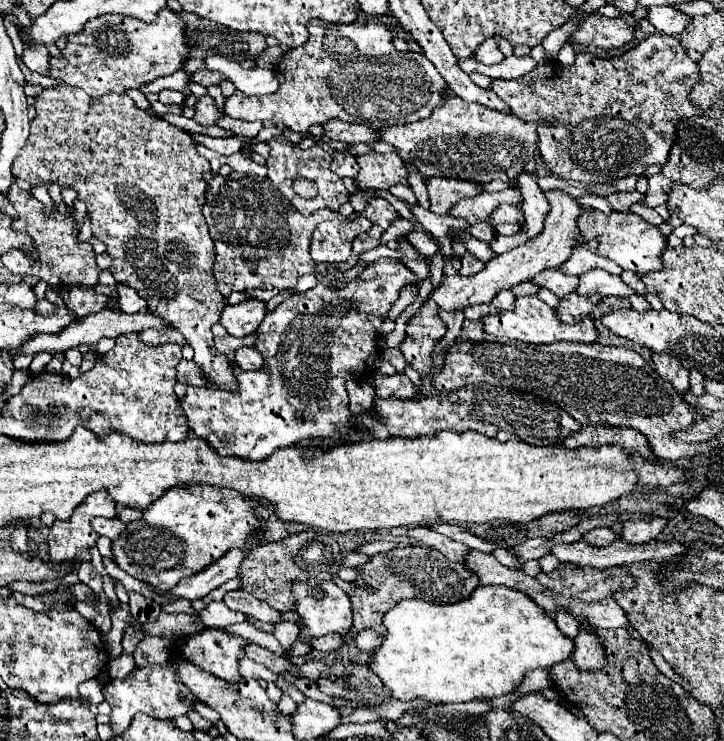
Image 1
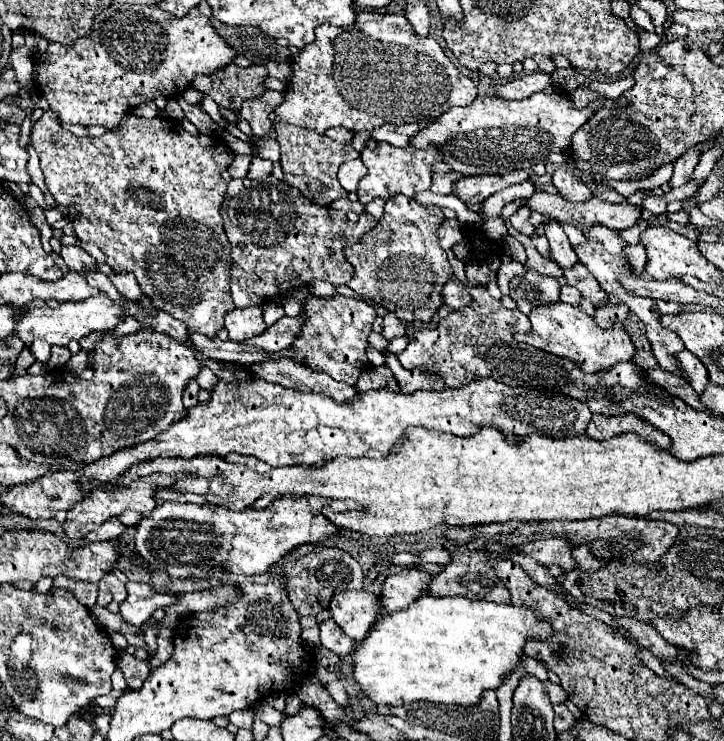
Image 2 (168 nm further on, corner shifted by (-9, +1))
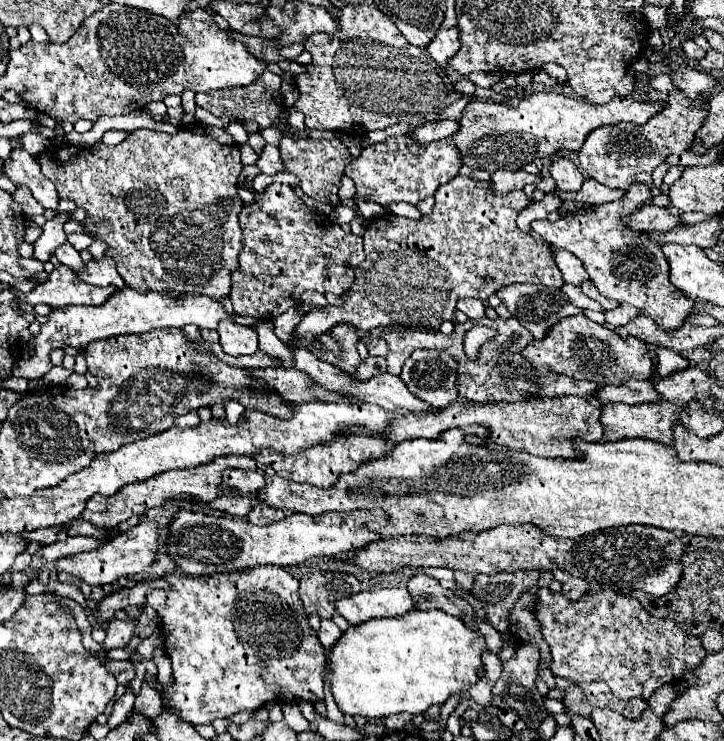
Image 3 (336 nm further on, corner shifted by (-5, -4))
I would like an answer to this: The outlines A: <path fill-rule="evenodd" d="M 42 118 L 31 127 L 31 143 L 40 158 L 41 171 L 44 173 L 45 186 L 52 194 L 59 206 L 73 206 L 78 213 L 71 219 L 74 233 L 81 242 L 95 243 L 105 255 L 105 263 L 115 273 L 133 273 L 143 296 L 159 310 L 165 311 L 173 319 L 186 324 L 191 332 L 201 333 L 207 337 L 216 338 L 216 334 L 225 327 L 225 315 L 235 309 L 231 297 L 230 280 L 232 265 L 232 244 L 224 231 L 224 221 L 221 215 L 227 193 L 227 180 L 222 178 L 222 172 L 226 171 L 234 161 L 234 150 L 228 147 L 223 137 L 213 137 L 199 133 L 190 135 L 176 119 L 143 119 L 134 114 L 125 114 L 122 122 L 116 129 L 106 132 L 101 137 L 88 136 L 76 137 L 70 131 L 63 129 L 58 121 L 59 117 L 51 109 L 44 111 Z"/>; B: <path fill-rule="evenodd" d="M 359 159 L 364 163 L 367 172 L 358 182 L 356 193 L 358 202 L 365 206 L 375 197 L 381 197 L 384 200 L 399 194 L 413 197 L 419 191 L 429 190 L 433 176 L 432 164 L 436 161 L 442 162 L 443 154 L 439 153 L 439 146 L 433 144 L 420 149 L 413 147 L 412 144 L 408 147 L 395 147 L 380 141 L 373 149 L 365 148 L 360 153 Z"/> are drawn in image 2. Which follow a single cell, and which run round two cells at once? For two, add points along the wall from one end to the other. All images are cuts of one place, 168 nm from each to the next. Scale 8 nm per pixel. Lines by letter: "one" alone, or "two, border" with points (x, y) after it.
A: one
B: one

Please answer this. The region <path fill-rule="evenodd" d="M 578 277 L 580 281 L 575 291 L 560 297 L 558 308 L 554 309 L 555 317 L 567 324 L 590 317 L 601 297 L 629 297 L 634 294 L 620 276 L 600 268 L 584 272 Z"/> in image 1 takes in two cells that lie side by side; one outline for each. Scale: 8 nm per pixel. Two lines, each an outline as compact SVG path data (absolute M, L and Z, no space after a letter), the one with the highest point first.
M600 268L584 272L578 277L580 281L575 288L575 294L580 294L581 296L629 297L634 294L632 288L624 284L620 276L613 275Z
M571 292L569 295L560 297L560 304L554 309L555 317L561 322L573 324L579 320L590 317L595 305L600 302L598 295L581 296Z

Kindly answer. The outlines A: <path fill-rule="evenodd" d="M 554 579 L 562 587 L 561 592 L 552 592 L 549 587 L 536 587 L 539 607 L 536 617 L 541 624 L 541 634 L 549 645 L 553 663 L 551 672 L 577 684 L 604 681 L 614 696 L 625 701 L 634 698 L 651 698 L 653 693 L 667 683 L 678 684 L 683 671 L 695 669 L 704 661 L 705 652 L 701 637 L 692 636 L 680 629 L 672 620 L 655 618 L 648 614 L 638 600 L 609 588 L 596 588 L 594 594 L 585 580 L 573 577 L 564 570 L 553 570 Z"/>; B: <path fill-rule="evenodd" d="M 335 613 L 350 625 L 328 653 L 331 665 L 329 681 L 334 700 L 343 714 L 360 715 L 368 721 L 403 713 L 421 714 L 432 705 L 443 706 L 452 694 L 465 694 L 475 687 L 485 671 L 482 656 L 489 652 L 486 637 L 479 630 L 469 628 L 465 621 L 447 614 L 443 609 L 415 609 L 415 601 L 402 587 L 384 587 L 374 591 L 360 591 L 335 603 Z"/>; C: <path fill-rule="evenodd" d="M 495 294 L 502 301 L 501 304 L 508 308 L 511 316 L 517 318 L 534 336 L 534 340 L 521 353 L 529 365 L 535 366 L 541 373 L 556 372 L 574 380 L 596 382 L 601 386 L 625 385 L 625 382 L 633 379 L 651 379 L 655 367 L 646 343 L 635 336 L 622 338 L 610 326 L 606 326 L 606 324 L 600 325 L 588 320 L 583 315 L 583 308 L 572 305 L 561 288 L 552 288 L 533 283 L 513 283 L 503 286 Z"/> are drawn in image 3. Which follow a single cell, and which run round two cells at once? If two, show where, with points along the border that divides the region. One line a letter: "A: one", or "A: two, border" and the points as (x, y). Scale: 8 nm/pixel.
A: two, border (590, 591), (585, 592), (577, 600), (570, 600), (561, 592)
B: two, border (414, 609), (398, 616), (369, 619), (350, 627)
C: two, border (582, 315), (574, 314), (561, 317), (546, 331), (542, 338), (534, 337)

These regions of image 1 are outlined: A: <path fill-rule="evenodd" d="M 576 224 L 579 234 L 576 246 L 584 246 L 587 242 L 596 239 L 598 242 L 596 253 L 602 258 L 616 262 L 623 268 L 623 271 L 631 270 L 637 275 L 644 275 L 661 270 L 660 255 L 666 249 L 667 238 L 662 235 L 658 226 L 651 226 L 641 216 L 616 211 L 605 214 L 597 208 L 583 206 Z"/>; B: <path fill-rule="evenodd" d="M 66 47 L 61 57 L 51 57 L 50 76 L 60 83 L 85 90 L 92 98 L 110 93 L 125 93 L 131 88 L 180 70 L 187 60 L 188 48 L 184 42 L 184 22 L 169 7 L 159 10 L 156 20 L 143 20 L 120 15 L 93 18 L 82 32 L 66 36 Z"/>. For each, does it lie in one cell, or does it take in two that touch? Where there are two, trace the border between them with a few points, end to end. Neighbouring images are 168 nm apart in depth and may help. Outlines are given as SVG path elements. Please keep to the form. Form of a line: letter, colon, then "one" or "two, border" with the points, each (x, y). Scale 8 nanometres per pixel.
A: one
B: one

